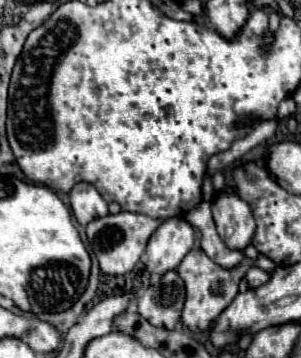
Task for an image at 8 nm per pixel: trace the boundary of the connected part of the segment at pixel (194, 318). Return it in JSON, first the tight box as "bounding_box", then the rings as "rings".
{"bounding_box":[177,248,247,332],"rings":[[[193,248],[179,264],[177,272],[183,278],[185,288],[187,288],[187,300],[183,306],[181,322],[191,332],[203,332],[203,330],[211,328],[211,324],[217,320],[217,316],[223,312],[223,308],[227,308],[227,304],[231,304],[231,300],[237,296],[237,292],[239,292],[237,286],[239,286],[243,274],[247,272],[247,268],[239,266],[233,270],[225,270],[225,268],[217,266],[201,248]]]}

